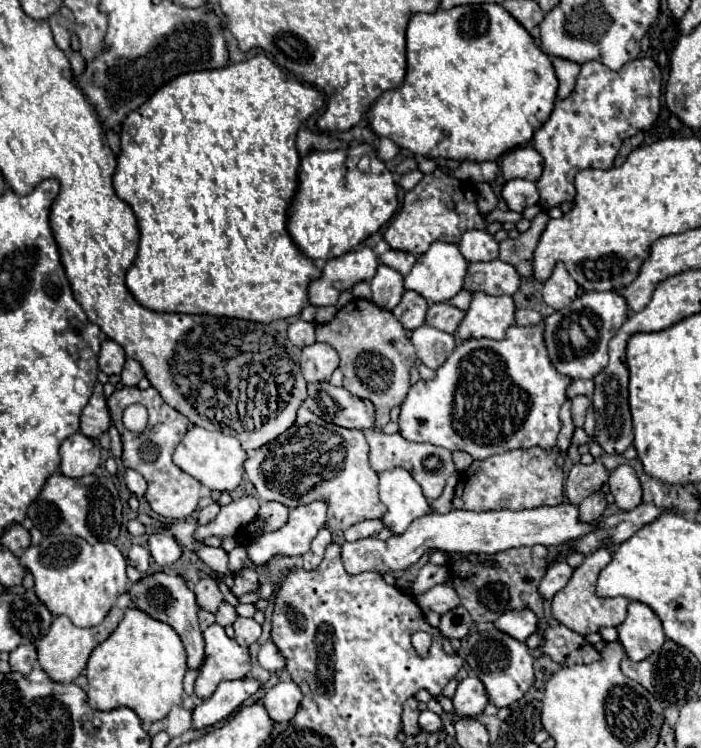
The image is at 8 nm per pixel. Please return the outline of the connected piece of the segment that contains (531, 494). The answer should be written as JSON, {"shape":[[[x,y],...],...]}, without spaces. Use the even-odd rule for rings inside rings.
{"shape":[[[572,380],[568,386],[568,400],[562,406],[562,430],[560,438],[556,440],[556,450],[548,454],[548,450],[540,450],[538,446],[528,450],[510,450],[504,454],[490,456],[486,460],[474,462],[468,470],[460,474],[456,484],[456,494],[452,500],[452,510],[522,510],[522,508],[536,508],[536,506],[556,506],[564,502],[564,472],[556,464],[558,456],[568,450],[570,438],[574,432],[570,404],[572,398],[578,394],[590,396],[594,390],[592,380]]]}

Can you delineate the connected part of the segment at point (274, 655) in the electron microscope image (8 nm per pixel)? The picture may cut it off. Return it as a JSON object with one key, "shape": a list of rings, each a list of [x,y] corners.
{"shape":[[[268,640],[266,644],[260,646],[258,662],[260,662],[262,668],[266,668],[266,670],[270,670],[270,672],[276,672],[276,670],[284,670],[284,668],[286,668],[286,660],[284,660],[284,656],[276,650],[276,646],[272,644],[272,640]]]}

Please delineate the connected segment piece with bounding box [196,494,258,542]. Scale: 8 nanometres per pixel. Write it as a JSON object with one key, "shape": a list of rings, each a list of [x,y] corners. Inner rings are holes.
{"shape":[[[244,494],[238,500],[232,500],[228,506],[222,506],[212,522],[198,526],[196,538],[202,542],[208,536],[218,536],[218,538],[236,536],[238,530],[242,530],[256,516],[256,512],[258,512],[256,496]]]}

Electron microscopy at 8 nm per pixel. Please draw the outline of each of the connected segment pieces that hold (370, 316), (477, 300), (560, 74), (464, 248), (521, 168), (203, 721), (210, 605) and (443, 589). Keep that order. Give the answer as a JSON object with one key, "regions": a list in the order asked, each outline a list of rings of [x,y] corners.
{"regions":[[[[364,298],[350,300],[326,324],[316,324],[316,340],[328,342],[340,354],[340,370],[344,372],[344,388],[358,398],[366,398],[376,406],[376,428],[390,422],[390,408],[400,406],[410,390],[410,368],[416,364],[416,352],[406,338],[402,324],[390,310],[378,308]]],[[[476,292],[472,296],[470,308],[460,322],[456,336],[460,340],[468,338],[492,338],[502,340],[508,326],[514,322],[514,302],[510,296],[488,296]]],[[[552,56],[550,60],[554,64],[556,78],[560,82],[556,96],[558,98],[568,98],[568,94],[572,94],[572,86],[576,84],[576,78],[578,78],[578,72],[580,72],[580,64],[564,60],[564,58],[556,58],[556,56]]],[[[486,230],[464,232],[458,248],[466,262],[490,262],[498,258],[498,242]]],[[[532,146],[514,148],[502,158],[502,174],[506,180],[512,178],[538,180],[542,174],[542,158]]],[[[254,678],[220,682],[216,692],[192,710],[192,728],[206,728],[224,720],[260,688],[262,688],[262,682]]],[[[204,578],[194,586],[194,594],[196,594],[196,602],[202,610],[206,612],[216,612],[220,602],[224,600],[218,584],[212,578]]],[[[438,584],[414,598],[422,610],[434,610],[438,614],[446,614],[448,610],[452,610],[460,604],[456,590],[452,590],[452,586],[446,586],[446,584]]]]}

